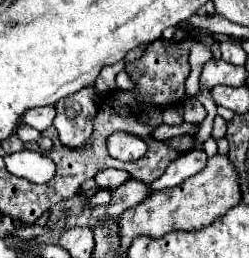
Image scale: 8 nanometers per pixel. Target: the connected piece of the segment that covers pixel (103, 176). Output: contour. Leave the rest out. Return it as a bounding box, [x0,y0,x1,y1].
[94,169,130,189]

